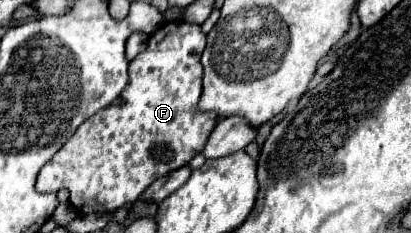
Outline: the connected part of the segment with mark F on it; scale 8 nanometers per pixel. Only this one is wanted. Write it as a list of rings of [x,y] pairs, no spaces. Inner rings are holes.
[[[167,21],[163,23],[147,43],[147,49],[141,51],[129,63],[129,83],[123,93],[99,115],[87,119],[79,131],[61,147],[59,153],[41,169],[37,177],[37,191],[57,193],[59,189],[69,189],[69,203],[77,213],[101,213],[115,211],[125,203],[133,203],[139,195],[159,177],[187,165],[195,155],[199,155],[217,125],[217,115],[199,111],[197,103],[201,97],[201,53],[207,45],[207,37],[199,25],[185,21]]]

